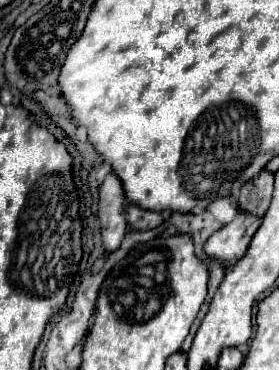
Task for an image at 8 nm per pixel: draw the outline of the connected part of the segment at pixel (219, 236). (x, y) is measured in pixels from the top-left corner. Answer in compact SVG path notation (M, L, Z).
M238 213L232 223L216 231L206 243L204 243L204 253L222 263L226 269L232 265L232 261L240 259L254 235L254 231L260 227L260 219L254 215Z

